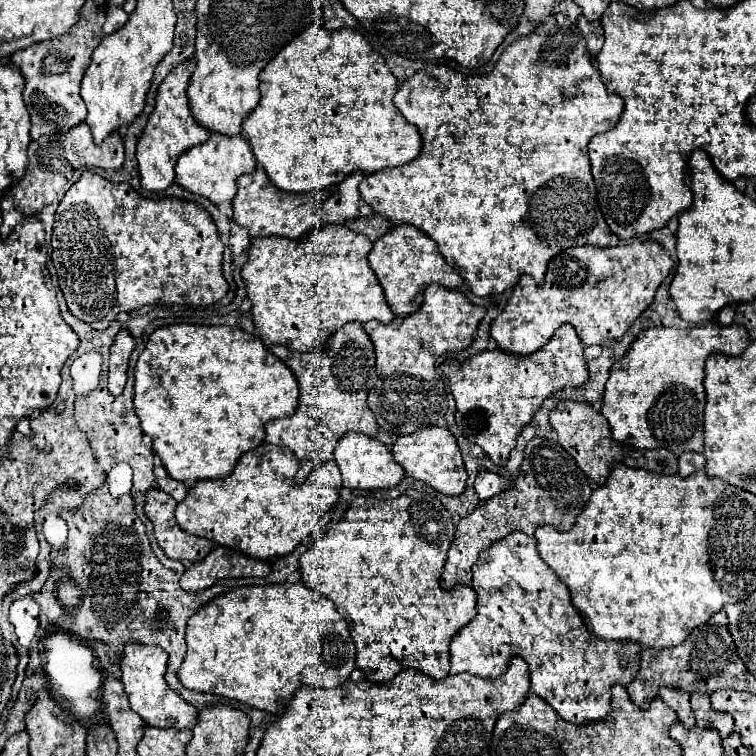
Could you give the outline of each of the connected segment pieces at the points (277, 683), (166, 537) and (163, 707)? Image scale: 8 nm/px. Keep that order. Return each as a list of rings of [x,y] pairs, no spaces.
[[[303,581],[299,583],[275,583],[275,585],[243,585],[243,587],[235,587],[219,597],[215,597],[215,601],[209,601],[207,605],[203,605],[203,609],[199,609],[199,613],[195,613],[189,623],[187,623],[187,655],[185,661],[181,665],[181,669],[177,671],[179,681],[193,691],[203,691],[203,693],[215,693],[219,697],[227,697],[227,699],[235,699],[241,701],[245,705],[251,705],[255,709],[263,709],[269,713],[277,713],[283,711],[293,693],[301,687],[301,685],[311,685],[311,687],[337,687],[339,683],[349,679],[349,673],[355,669],[355,645],[353,639],[349,635],[349,627],[345,623],[345,619],[337,613],[335,605],[331,599],[315,593],[311,587],[303,585]]]
[[[151,487],[147,493],[147,503],[145,503],[145,513],[155,525],[155,539],[159,547],[165,551],[167,557],[173,559],[189,559],[189,561],[201,561],[211,549],[213,543],[207,539],[193,537],[179,529],[175,523],[175,499],[163,489]]]
[[[125,645],[121,653],[121,681],[125,685],[125,693],[129,699],[131,709],[143,717],[145,723],[153,727],[175,727],[175,729],[189,729],[195,721],[197,709],[189,705],[179,693],[169,689],[165,683],[167,671],[167,653],[155,645]]]

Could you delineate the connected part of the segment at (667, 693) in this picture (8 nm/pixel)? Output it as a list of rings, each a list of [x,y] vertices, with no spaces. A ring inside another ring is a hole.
[[[659,689],[659,697],[679,715],[679,721],[685,727],[695,725],[695,717],[689,703],[689,693],[683,693],[683,689]]]

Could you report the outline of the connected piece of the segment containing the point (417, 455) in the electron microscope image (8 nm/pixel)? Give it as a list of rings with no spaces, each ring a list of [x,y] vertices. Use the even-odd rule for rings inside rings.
[[[431,425],[427,429],[421,429],[419,433],[401,435],[391,451],[393,451],[395,461],[413,479],[427,483],[427,485],[431,485],[433,489],[437,489],[439,493],[445,493],[445,495],[461,495],[465,491],[465,483],[467,483],[465,463],[463,463],[457,439],[453,437],[453,433],[447,427]]]

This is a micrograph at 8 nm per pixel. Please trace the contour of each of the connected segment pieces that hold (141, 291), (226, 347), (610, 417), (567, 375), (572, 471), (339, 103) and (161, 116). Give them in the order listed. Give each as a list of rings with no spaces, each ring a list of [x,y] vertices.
[[[83,171],[81,179],[69,187],[63,201],[59,203],[59,287],[63,291],[63,297],[65,297],[71,313],[77,319],[87,321],[93,329],[107,329],[107,325],[113,319],[117,319],[117,315],[121,311],[135,311],[143,305],[153,305],[153,307],[157,307],[157,305],[193,305],[193,307],[199,307],[199,305],[217,303],[229,289],[227,281],[223,279],[221,261],[223,261],[223,243],[219,239],[217,227],[215,227],[211,215],[193,201],[185,201],[179,197],[145,199],[129,183],[111,183],[93,171]]]
[[[165,325],[155,329],[149,335],[149,341],[145,345],[145,349],[141,351],[137,365],[135,365],[135,413],[141,421],[141,429],[145,435],[149,435],[153,439],[153,451],[161,457],[163,467],[167,469],[167,473],[177,479],[177,481],[199,481],[199,479],[215,479],[215,477],[227,477],[237,459],[249,451],[255,449],[257,445],[263,443],[265,439],[265,423],[277,417],[285,417],[291,415],[297,407],[297,397],[299,397],[299,387],[297,387],[297,379],[291,373],[291,369],[279,361],[279,357],[275,357],[259,337],[245,333],[239,327],[229,327],[229,325]]]
[[[737,323],[731,325],[699,325],[691,329],[675,327],[651,327],[639,333],[631,343],[625,357],[621,357],[613,367],[603,393],[601,413],[609,421],[611,435],[619,443],[635,447],[663,447],[681,455],[685,451],[703,453],[703,409],[705,409],[705,359],[709,353],[743,353],[749,343],[749,333]]]
[[[561,325],[551,341],[539,349],[539,353],[531,353],[531,357],[515,357],[501,349],[485,349],[463,361],[447,359],[441,371],[449,379],[449,389],[457,403],[457,427],[471,443],[481,445],[497,465],[509,459],[519,431],[531,421],[549,393],[563,387],[577,387],[587,381],[589,375],[583,345],[573,325]]]
[[[545,437],[531,439],[525,447],[525,459],[521,463],[521,471],[515,483],[503,493],[499,493],[499,497],[491,497],[491,501],[483,501],[483,505],[477,505],[465,519],[457,523],[457,531],[443,567],[441,587],[449,589],[457,583],[471,585],[471,565],[475,563],[479,553],[511,531],[523,531],[527,535],[533,535],[535,527],[541,523],[549,523],[557,529],[569,531],[577,515],[587,505],[589,495],[591,481],[557,441]]]
[[[311,25],[307,31],[303,31],[299,37],[295,37],[295,41],[287,43],[279,55],[275,55],[263,69],[261,77],[261,101],[259,105],[249,113],[249,117],[243,121],[243,133],[247,135],[249,143],[251,143],[251,151],[257,159],[257,163],[265,169],[267,177],[273,181],[275,187],[283,189],[283,191],[293,191],[293,193],[303,193],[303,191],[315,191],[315,189],[325,189],[329,185],[338,185],[353,171],[381,171],[387,167],[399,167],[405,165],[409,161],[413,161],[419,151],[421,151],[421,135],[417,131],[415,125],[411,125],[395,107],[393,103],[393,95],[397,91],[397,79],[393,77],[391,69],[385,65],[385,59],[375,53],[371,49],[371,45],[363,39],[361,33],[343,27],[337,31],[327,31],[325,27],[319,25]]]
[[[187,59],[179,63],[177,67],[171,69],[171,73],[163,79],[157,99],[155,99],[155,109],[147,119],[147,125],[139,137],[137,143],[137,161],[139,161],[139,175],[141,175],[141,185],[147,191],[161,193],[165,191],[173,181],[175,181],[175,163],[177,157],[189,149],[195,147],[209,137],[209,129],[203,129],[203,125],[197,125],[197,121],[191,117],[189,111],[189,101],[187,101],[187,83],[189,77],[195,69],[195,59]]]

